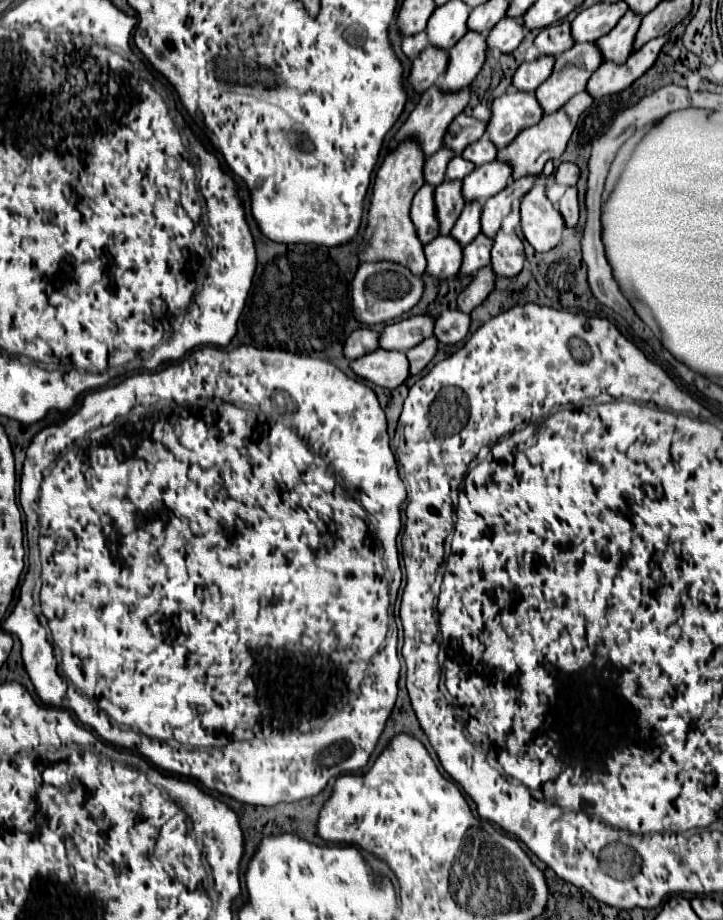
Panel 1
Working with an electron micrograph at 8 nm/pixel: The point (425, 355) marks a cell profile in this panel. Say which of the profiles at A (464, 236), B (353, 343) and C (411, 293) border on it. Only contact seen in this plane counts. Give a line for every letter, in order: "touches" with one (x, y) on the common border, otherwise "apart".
A: apart
B: apart
C: apart

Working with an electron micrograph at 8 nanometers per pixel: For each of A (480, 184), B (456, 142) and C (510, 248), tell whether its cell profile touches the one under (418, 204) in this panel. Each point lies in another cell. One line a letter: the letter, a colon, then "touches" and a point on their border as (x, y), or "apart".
A: apart
B: apart
C: apart

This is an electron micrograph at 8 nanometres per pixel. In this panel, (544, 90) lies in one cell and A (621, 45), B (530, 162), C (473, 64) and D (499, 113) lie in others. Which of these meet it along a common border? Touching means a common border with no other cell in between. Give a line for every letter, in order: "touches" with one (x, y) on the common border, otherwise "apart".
A: touches (598, 51)
B: touches (563, 105)
C: apart
D: touches (538, 103)

